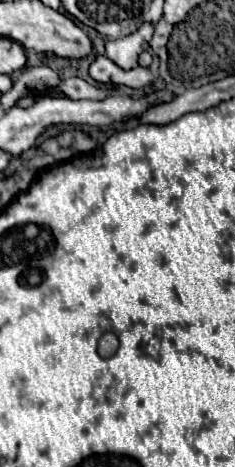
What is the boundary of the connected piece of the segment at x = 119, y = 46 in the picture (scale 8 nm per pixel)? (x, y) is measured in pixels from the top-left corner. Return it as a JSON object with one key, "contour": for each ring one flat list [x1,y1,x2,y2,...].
{"contour":[[145,21,135,33,121,39,105,41,105,55,121,69,133,69,137,67,139,53,149,49,151,35,153,35,153,23]]}

